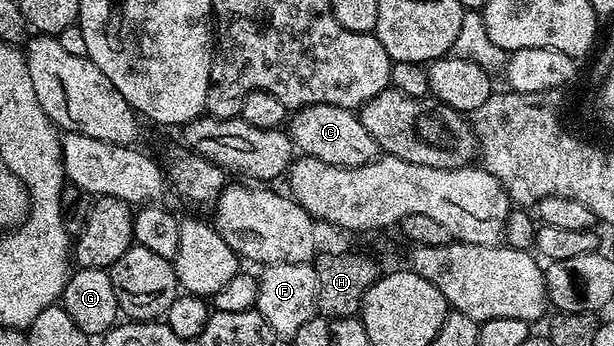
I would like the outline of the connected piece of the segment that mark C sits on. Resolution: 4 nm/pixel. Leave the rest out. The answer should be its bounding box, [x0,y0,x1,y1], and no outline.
[286,104,381,166]

